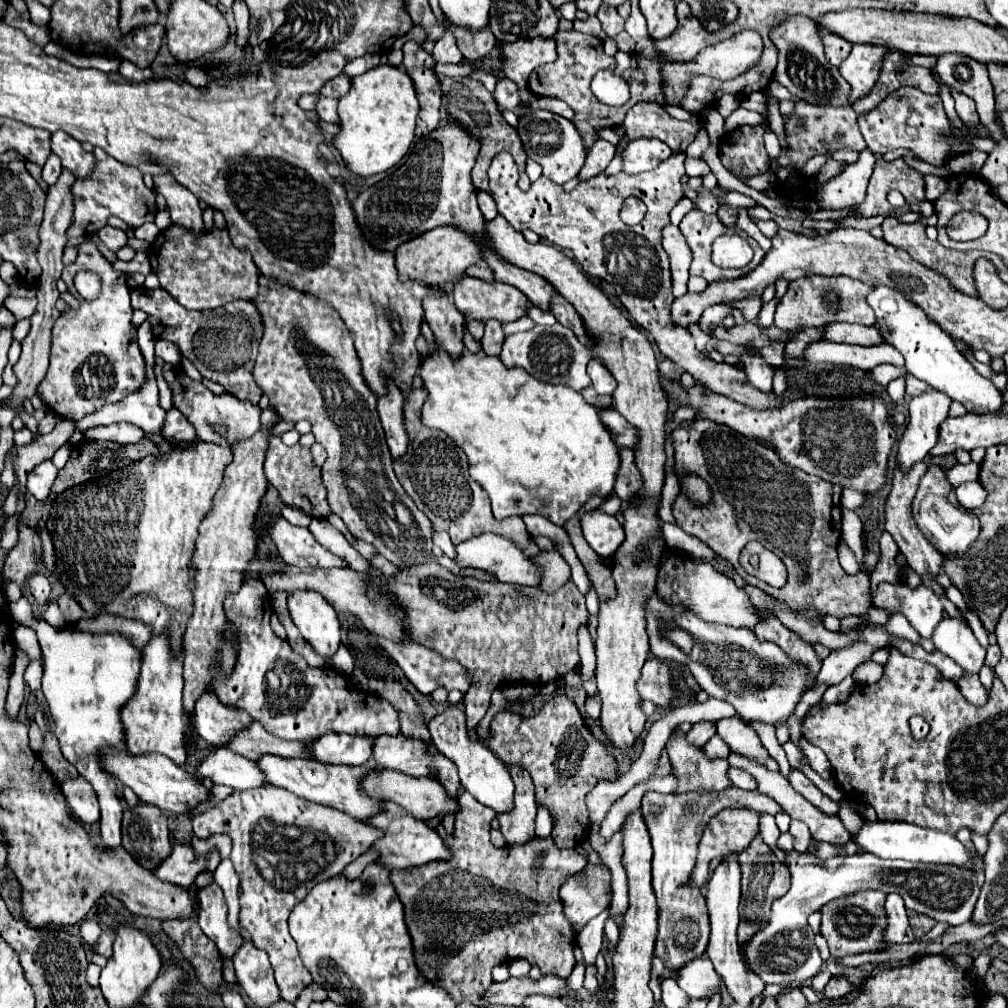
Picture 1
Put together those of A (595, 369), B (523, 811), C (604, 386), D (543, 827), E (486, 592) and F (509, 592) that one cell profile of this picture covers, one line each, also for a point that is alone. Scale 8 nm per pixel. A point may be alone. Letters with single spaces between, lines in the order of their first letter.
A C
B
D
E F

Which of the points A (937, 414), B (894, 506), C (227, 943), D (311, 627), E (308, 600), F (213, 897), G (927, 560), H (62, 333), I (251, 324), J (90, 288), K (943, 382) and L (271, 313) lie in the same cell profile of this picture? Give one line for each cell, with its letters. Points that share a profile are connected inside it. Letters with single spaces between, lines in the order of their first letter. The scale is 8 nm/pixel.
A
B G
C F
D E
H
I
J
K
L

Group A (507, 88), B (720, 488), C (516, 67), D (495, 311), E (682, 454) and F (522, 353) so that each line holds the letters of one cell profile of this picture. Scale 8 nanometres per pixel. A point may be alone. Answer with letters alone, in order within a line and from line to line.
A
B E
C
D
F

